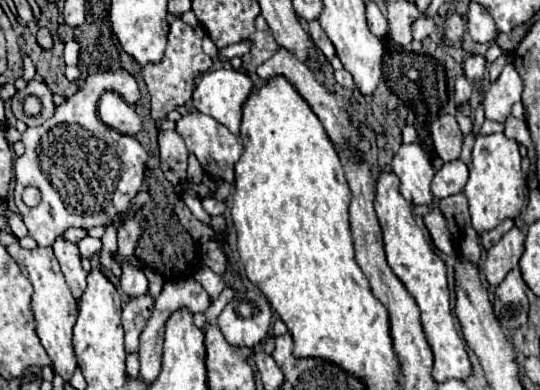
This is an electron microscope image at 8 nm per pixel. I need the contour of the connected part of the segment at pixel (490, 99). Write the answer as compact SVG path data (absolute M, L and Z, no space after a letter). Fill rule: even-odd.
M507 64L497 82L493 82L489 92L485 94L485 118L503 122L511 114L511 106L521 100L521 92L523 80L519 78L513 64Z

